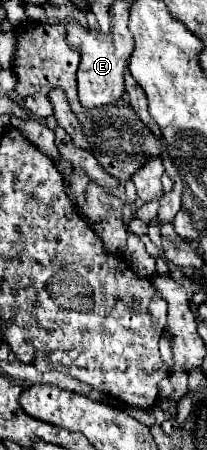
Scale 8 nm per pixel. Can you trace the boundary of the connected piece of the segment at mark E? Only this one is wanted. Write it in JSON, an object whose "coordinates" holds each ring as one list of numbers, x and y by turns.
{"coordinates":[[67,21,67,39,73,47,81,53,81,65,77,71,77,89,79,89,79,101,85,109,111,105,117,99,123,97,125,85,123,85,123,71,127,67,127,61,131,57,131,51,117,51,113,45,113,35,97,33,97,31,85,31,77,23]]}

